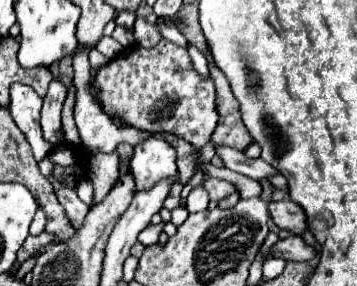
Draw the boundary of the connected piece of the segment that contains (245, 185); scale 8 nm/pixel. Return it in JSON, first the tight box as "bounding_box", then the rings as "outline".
{"bounding_box":[205,164,261,198],"outline":[[[211,164],[205,166],[209,176],[215,176],[215,178],[223,178],[227,182],[233,182],[237,188],[239,188],[239,194],[241,198],[251,198],[251,196],[259,196],[261,194],[261,184],[257,180],[251,180],[247,176],[241,176],[241,174],[235,174],[235,172],[229,172],[227,168],[215,168]]]}

